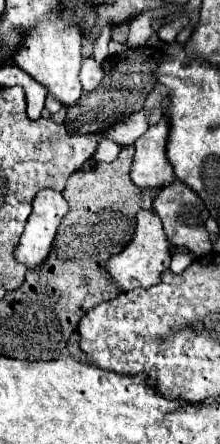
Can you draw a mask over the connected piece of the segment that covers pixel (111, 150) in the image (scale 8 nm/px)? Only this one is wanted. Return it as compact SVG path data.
M101 139L101 143L99 143L93 159L95 161L107 161L109 163L109 161L113 161L119 155L119 151L121 151L121 145L117 145L117 143L109 141L109 139Z

